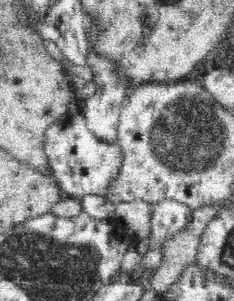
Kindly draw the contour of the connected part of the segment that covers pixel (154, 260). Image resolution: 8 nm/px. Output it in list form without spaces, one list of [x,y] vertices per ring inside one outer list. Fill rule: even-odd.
[[[161,200],[152,204],[152,206],[149,252],[142,257],[143,262],[147,264],[147,268],[151,269],[153,269],[160,260],[158,241],[165,234],[183,227],[190,220],[190,215],[192,214],[183,204],[175,200]]]

